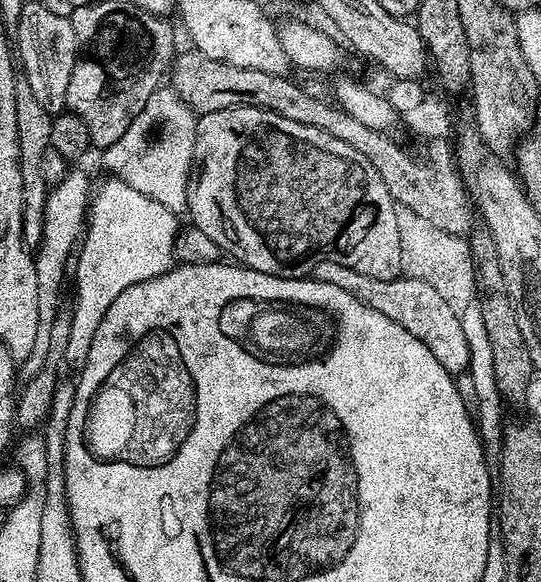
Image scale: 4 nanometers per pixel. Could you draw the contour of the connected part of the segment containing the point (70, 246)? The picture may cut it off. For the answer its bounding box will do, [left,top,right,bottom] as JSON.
[22,169,90,373]

